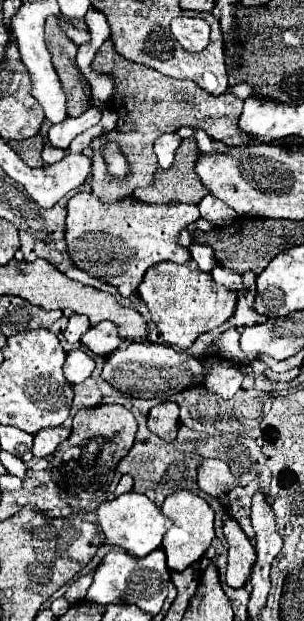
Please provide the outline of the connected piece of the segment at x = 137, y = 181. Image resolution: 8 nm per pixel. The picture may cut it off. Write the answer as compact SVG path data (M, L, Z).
M111 40L103 42L103 46L97 50L93 68L97 72L113 74L117 78L117 94L111 102L119 110L119 122L117 128L111 130L109 140L115 140L123 152L127 152L127 160L131 164L133 174L129 178L111 178L105 172L105 164L99 158L99 152L93 152L93 170L91 170L91 192L101 202L117 202L121 198L129 198L133 190L145 188L153 182L157 172L157 160L151 156L151 148L157 136L165 132L175 132L179 126L191 126L191 128L203 128L213 140L219 140L227 146L243 146L243 144L259 144L255 136L243 134L241 128L237 128L237 120L241 114L241 100L235 98L231 92L225 92L221 96L213 96L199 88L191 80L175 80L169 76L163 76L161 72L147 68L143 64L125 60L113 50Z

